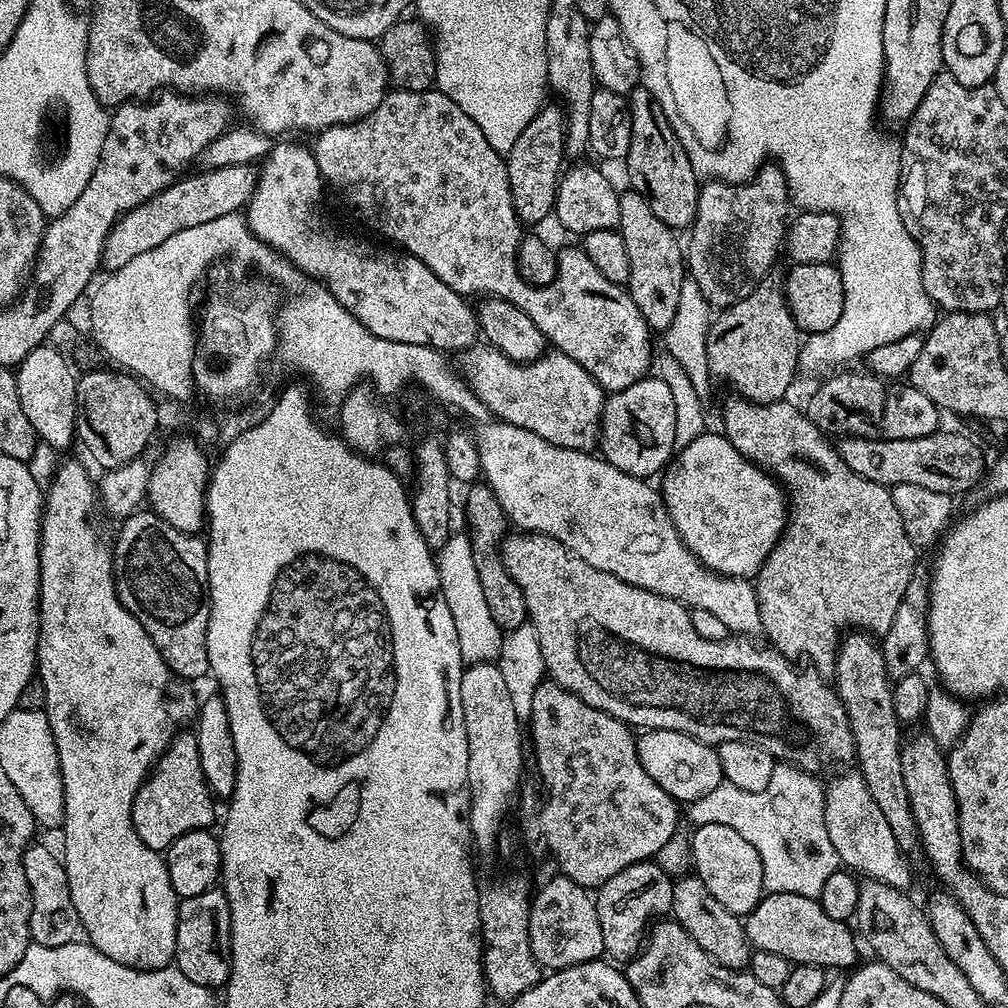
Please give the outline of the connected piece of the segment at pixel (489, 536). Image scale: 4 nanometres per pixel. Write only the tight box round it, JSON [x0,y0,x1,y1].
[464,482,529,632]

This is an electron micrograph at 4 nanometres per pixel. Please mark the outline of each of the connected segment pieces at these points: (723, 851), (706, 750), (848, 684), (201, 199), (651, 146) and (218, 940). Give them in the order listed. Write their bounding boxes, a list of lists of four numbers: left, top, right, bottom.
[[690,824,765,917],[636,728,725,804],[835,631,921,854],[102,164,258,272],[626,88,702,230],[175,886,232,990]]

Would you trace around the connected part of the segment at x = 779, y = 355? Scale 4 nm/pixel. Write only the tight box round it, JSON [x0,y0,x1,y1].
[708,266,802,404]

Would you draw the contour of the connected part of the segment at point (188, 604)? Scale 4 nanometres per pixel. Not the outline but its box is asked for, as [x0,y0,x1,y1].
[114,510,212,682]

